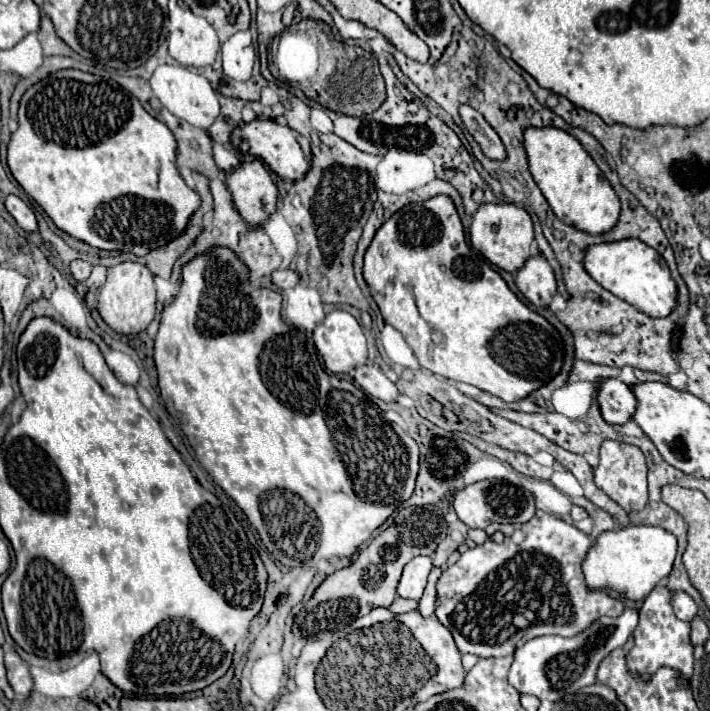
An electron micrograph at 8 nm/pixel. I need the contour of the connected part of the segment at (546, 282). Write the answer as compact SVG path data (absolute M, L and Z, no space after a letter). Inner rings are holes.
M536 254L516 274L516 286L522 296L536 308L548 308L556 294L556 278L542 254Z

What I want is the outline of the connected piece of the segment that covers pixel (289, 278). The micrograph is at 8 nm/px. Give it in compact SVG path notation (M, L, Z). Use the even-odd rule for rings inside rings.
M276 270L276 272L272 272L272 282L278 286L278 288L282 288L282 290L288 290L288 288L294 288L294 286L298 286L298 282L300 282L300 276L298 276L298 272L294 272L294 270Z

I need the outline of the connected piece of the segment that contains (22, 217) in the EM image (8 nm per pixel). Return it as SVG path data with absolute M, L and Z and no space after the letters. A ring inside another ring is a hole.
M10 194L4 204L6 204L6 210L14 216L14 220L18 222L20 228L24 228L26 232L36 232L38 230L38 222L36 222L34 212L18 196Z

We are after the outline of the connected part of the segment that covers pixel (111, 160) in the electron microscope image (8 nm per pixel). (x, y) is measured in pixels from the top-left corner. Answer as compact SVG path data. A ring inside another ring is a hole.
M58 70L50 76L46 76L44 80L36 82L34 86L30 86L22 100L20 100L20 106L18 106L18 130L10 136L10 142L8 142L8 168L12 172L12 176L16 178L16 182L26 190L26 194L30 198L34 198L42 208L44 212L52 218L52 222L68 232L70 236L82 240L82 242L88 242L90 246L94 248L102 248L102 250L120 250L120 252L134 252L136 256L144 256L148 250L152 248L158 248L160 244L166 244L168 240L176 238L190 214L200 206L200 198L198 194L188 188L184 184L184 180L180 178L178 170L176 170L176 140L174 140L174 134L170 132L170 128L152 118L140 104L140 100L136 96L132 96L128 90L124 90L120 84L116 84L114 80L104 80L102 76L94 76L94 74L88 74L88 72L82 72L82 70Z

